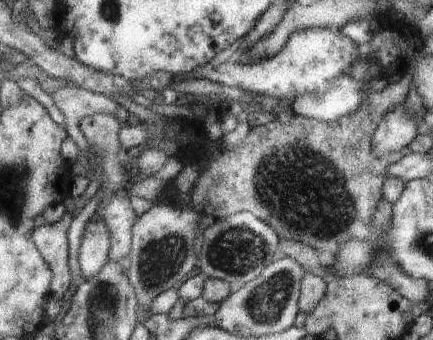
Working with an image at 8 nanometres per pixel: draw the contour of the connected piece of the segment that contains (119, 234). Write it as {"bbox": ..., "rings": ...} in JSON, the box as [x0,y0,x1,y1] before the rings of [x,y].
{"bbox":[102,191,141,261],"rings":[[[129,191],[116,194],[102,212],[112,232],[111,260],[121,261],[132,255],[134,228],[141,216],[134,210],[131,197]]]}

